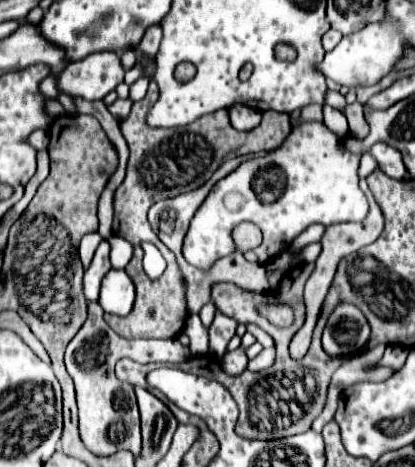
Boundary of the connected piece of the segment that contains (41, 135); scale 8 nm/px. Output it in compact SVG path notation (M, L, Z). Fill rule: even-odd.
M36 129L26 137L26 143L32 145L34 149L46 149L48 147L48 131L46 129Z

